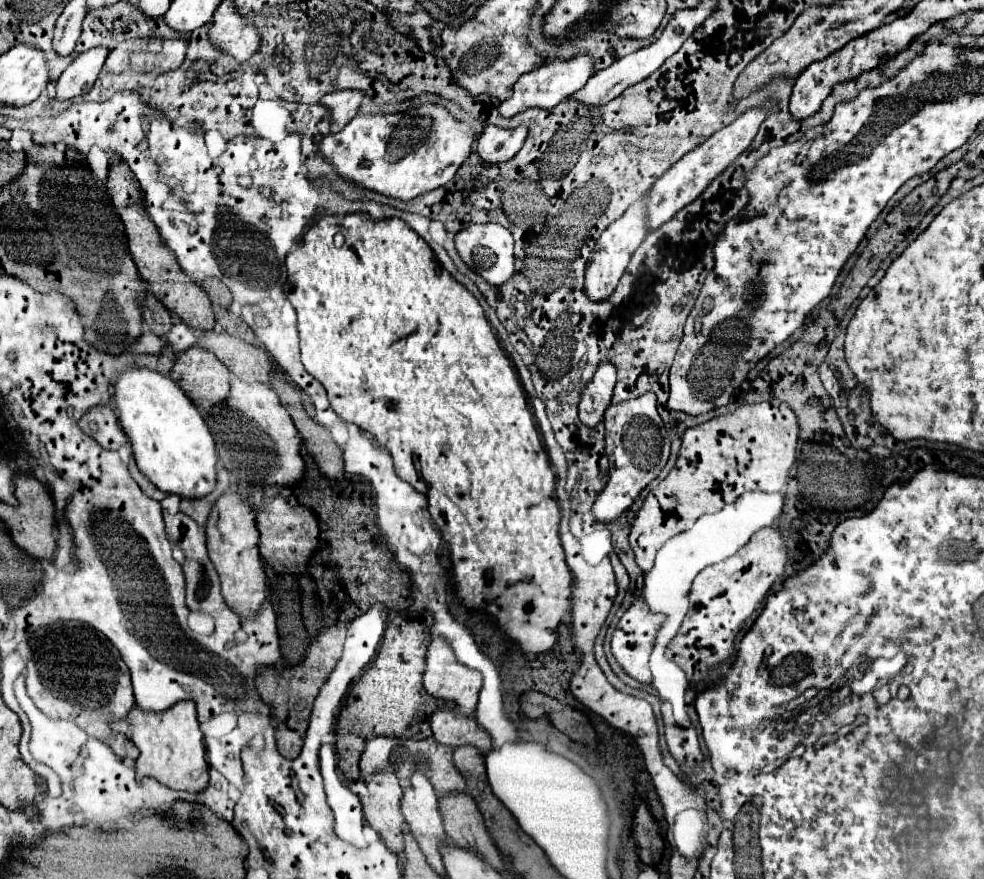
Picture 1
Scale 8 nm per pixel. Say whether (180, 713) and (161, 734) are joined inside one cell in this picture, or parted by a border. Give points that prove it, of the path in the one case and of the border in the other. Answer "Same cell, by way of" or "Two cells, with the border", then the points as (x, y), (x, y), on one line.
Same cell, by way of (174, 725)

